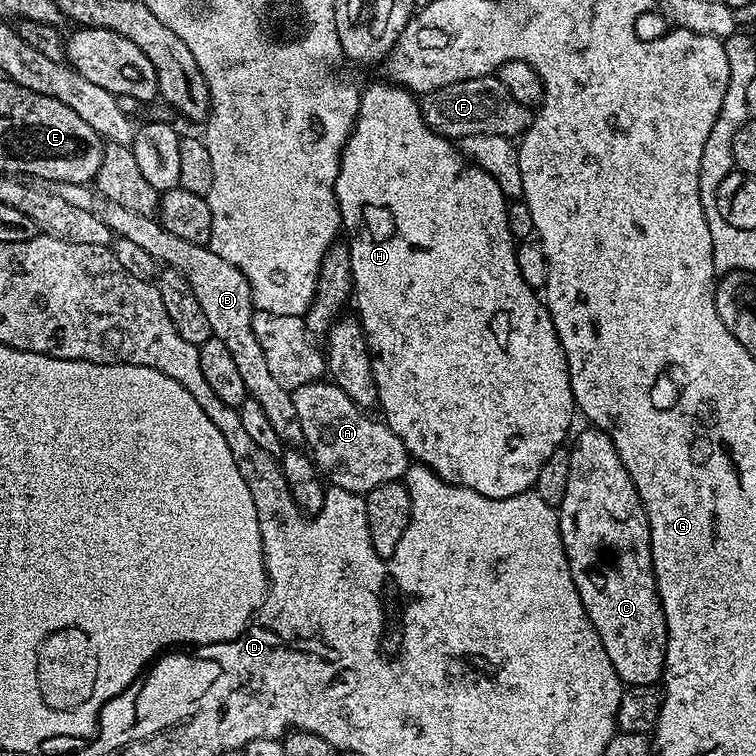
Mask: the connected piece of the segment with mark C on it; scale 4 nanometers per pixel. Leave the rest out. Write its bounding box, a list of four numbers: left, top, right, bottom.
[558,426,668,686]

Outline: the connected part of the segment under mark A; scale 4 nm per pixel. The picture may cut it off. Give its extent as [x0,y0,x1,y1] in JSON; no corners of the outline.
[292,380,410,494]

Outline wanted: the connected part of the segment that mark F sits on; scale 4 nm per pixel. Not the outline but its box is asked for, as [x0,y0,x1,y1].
[419,74,534,142]

